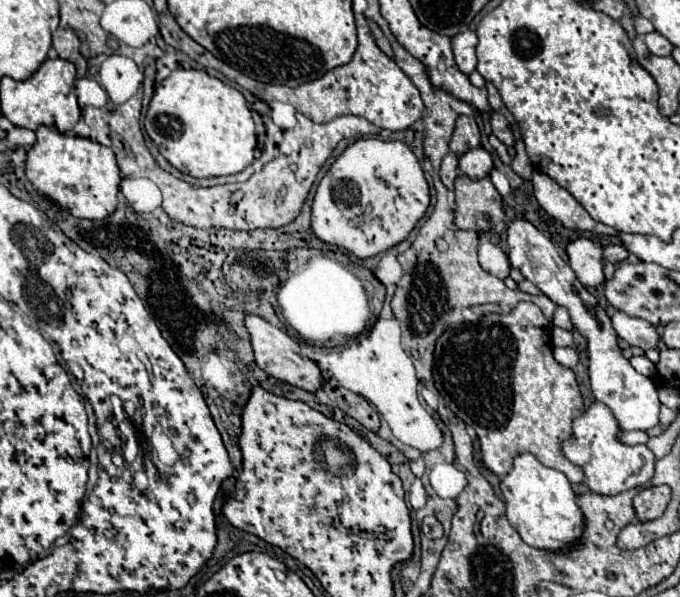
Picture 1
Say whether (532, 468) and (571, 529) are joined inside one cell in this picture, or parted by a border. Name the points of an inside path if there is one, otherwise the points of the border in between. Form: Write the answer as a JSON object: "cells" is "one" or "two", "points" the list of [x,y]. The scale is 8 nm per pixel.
{"cells":"one","points":[[551,513]]}

